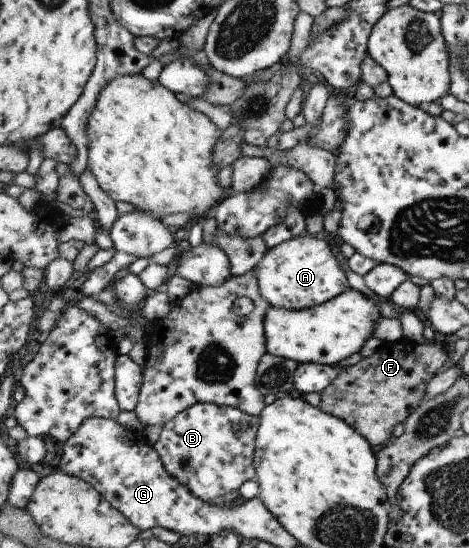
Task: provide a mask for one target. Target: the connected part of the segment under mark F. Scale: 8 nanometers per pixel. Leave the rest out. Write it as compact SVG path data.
M402 339L395 343L384 342L377 351L367 358L362 358L352 367L343 369L337 379L321 394L320 410L347 421L353 429L361 434L375 448L385 447L394 440L393 430L397 424L402 424L420 408L421 400L425 399L429 384L437 372L447 364L451 357L448 348L439 343L417 344L412 340Z

